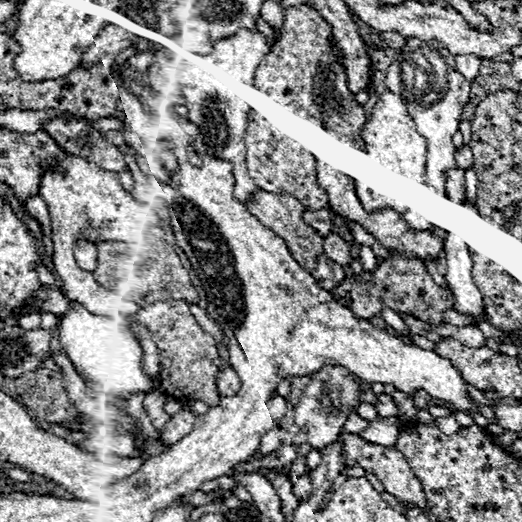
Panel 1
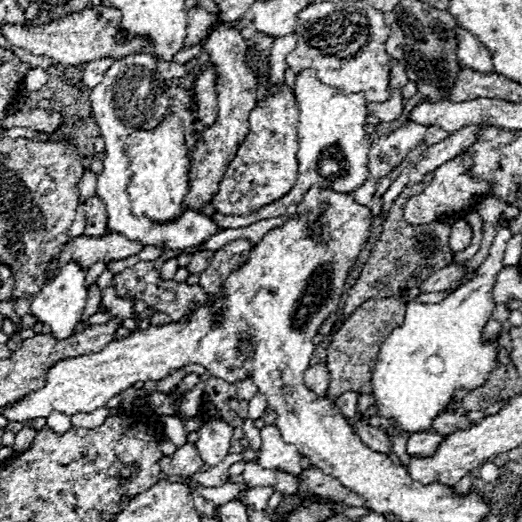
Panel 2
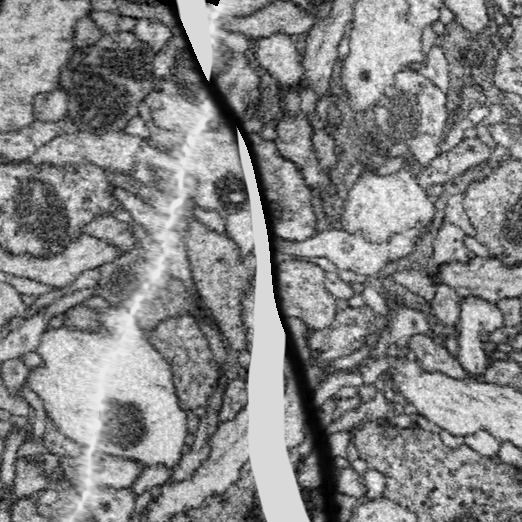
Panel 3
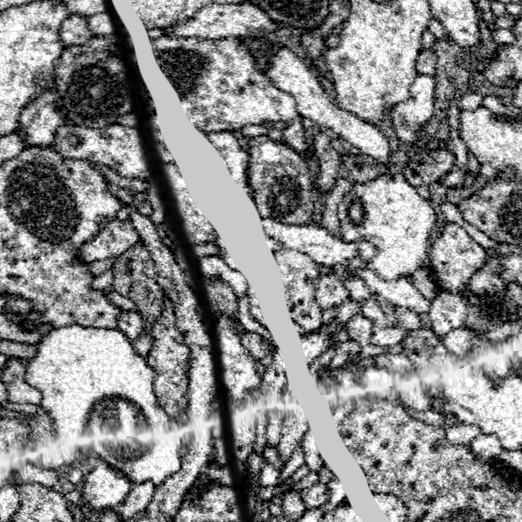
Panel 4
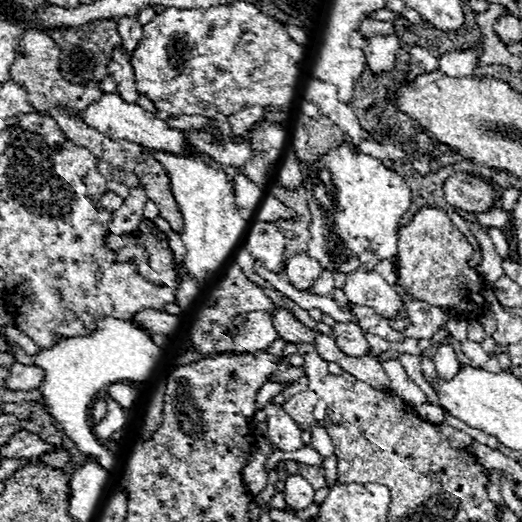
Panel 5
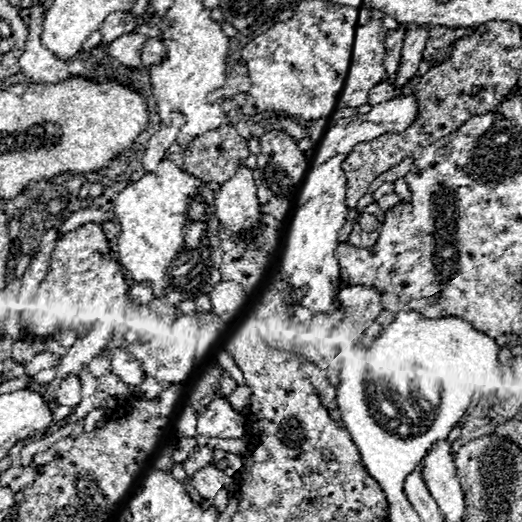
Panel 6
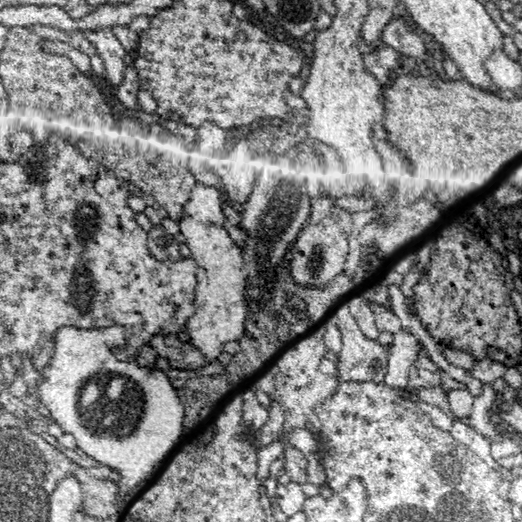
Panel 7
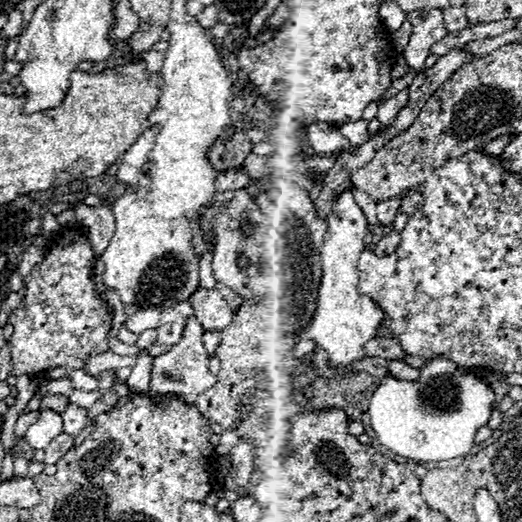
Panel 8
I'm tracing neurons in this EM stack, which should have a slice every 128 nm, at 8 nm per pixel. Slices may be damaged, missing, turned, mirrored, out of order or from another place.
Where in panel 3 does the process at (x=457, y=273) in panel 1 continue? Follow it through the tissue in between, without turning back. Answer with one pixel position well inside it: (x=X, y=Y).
(x=478, y=319)

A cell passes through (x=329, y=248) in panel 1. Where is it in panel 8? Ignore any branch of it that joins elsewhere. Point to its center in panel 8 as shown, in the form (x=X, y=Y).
(x=209, y=308)

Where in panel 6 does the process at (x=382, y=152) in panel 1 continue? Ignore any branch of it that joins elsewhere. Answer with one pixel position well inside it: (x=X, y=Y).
(x=169, y=239)

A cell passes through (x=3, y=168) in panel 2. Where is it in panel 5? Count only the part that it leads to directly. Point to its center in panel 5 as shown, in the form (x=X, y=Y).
(x=468, y=193)

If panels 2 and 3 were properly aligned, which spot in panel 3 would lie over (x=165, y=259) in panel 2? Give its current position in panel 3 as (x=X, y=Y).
(x=372, y=279)

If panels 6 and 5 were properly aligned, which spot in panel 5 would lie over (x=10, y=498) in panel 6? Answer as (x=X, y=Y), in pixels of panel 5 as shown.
(x=504, y=488)

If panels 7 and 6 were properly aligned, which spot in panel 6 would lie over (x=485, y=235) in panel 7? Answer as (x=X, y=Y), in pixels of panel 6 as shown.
(x=50, y=247)

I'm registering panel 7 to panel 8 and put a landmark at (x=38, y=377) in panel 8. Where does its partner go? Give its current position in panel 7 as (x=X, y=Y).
(x=496, y=373)

